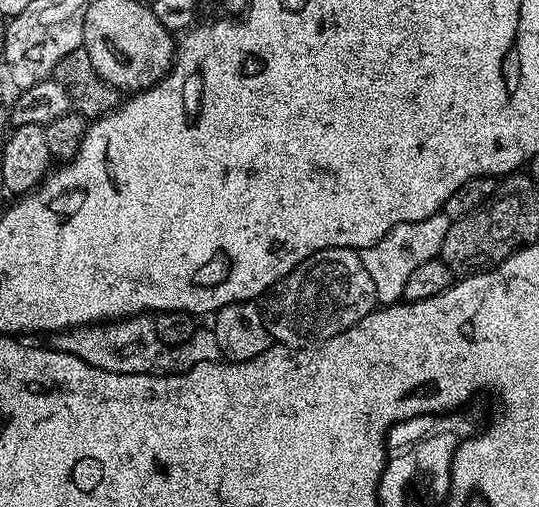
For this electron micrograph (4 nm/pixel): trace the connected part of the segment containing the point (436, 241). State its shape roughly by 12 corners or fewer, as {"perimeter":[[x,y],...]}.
{"perimeter":[[453,219],[403,222],[363,250],[377,303],[403,299]]}

